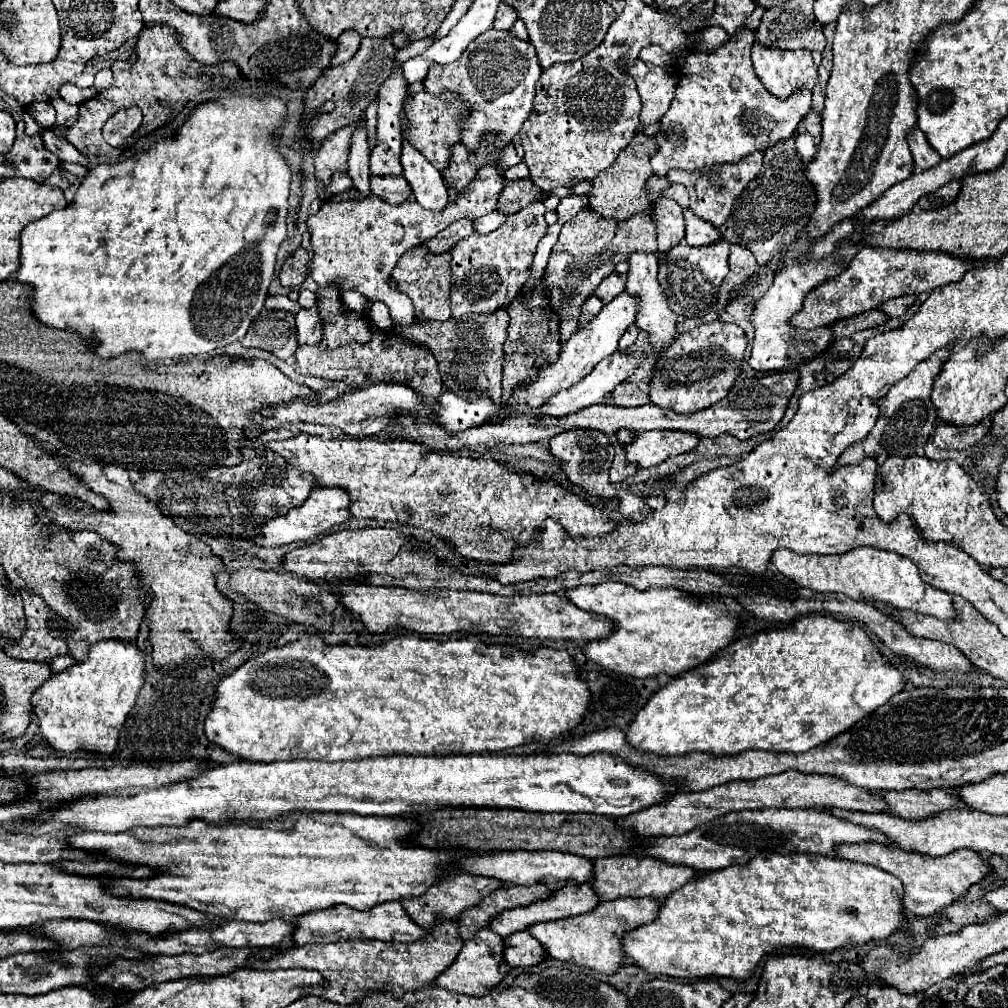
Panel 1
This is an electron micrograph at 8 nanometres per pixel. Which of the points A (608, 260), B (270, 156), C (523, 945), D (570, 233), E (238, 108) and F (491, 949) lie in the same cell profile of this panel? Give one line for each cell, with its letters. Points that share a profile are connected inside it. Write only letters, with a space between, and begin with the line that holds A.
A D
B E
C
F

